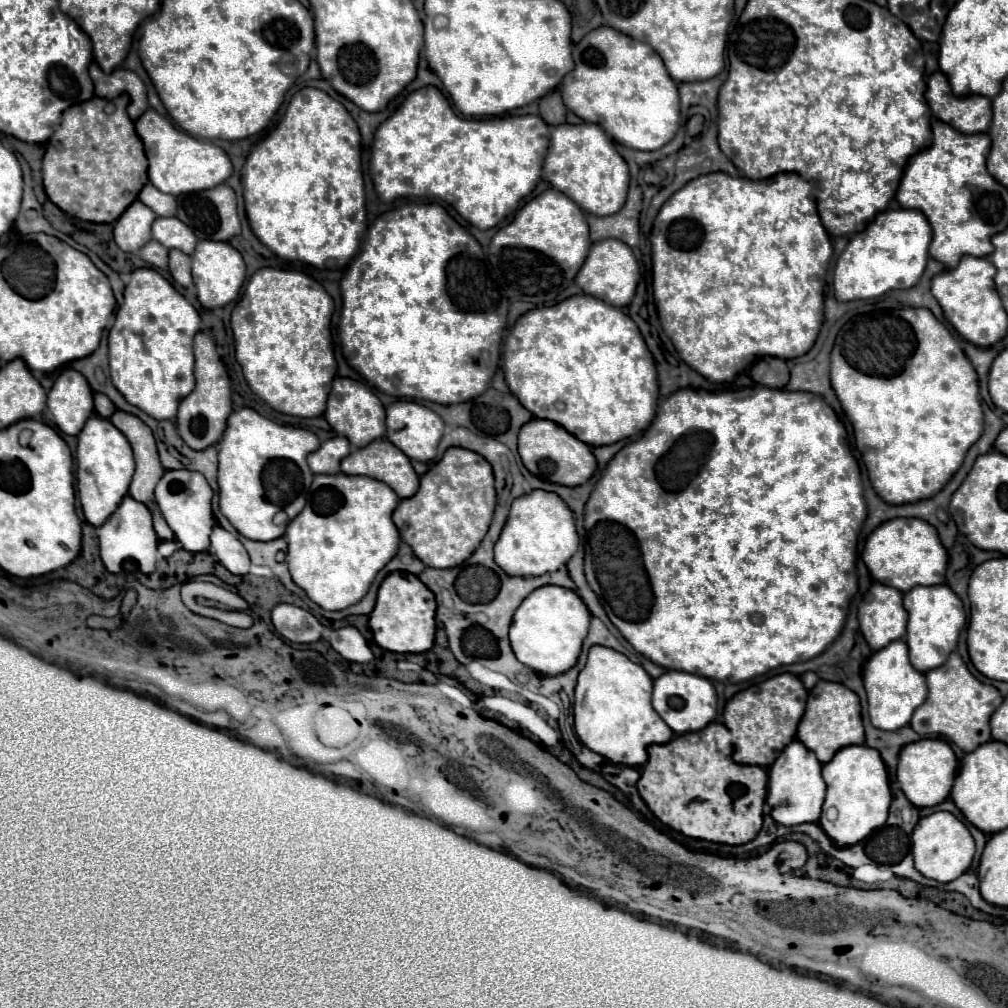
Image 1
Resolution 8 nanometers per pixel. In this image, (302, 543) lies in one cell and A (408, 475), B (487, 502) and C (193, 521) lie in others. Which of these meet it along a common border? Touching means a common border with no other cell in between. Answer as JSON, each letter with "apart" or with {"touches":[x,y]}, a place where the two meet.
{"A":{"touches":[374,479]},"B":{"touches":[394,522]},"C":"apart"}

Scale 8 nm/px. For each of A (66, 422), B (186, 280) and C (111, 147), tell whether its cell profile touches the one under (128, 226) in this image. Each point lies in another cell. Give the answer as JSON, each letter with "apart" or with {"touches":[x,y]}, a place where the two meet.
{"A":"apart","B":"apart","C":{"touches":[124,210]}}

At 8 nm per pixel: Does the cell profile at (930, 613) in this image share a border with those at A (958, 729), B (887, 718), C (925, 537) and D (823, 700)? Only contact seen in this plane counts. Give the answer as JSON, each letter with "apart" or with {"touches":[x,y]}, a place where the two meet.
{"A":{"touches":[940,665]},"B":{"touches":[910,660]},"C":{"touches":[924,585]},"D":"apart"}

